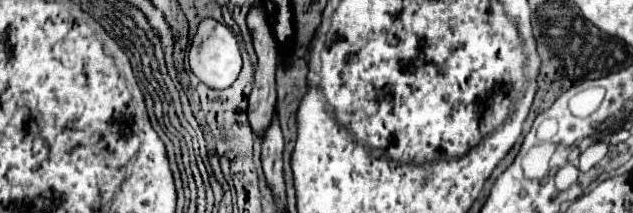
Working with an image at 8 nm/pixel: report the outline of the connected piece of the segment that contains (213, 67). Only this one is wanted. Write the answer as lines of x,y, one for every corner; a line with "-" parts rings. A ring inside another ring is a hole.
204,20
198,26
198,32
196,32
190,52
188,52
188,60
190,60
190,68
196,74
196,78
214,90
230,88
242,70
242,56
240,56
238,40
224,24
220,24
216,20

